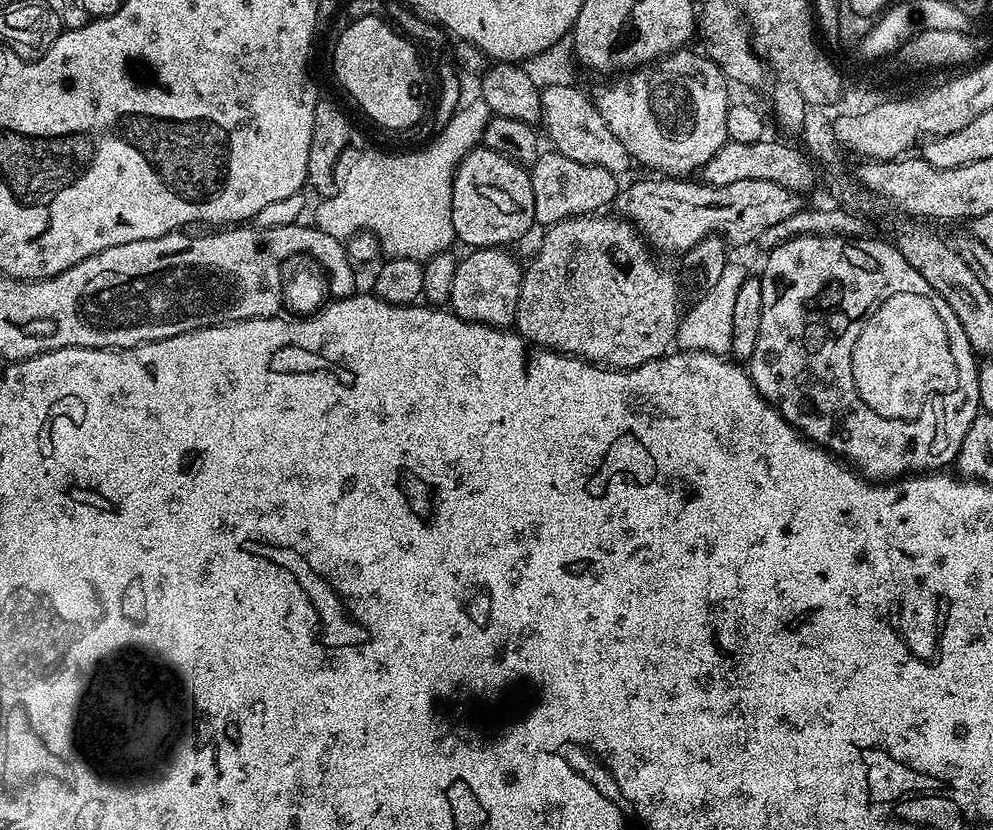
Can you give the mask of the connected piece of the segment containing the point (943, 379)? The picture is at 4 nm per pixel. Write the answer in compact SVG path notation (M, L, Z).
M902 290L898 294L890 294L882 304L872 304L866 312L866 320L870 320L870 324L860 338L852 360L852 384L856 388L856 400L860 400L862 406L878 412L880 416L900 420L906 426L918 422L938 426L938 418L920 416L918 408L920 404L928 404L930 396L934 392L940 392L940 388L954 388L958 384L958 364L952 346L958 346L960 340L954 338L958 336L954 332L954 310L942 310L936 300L924 300L926 296L935 293Z

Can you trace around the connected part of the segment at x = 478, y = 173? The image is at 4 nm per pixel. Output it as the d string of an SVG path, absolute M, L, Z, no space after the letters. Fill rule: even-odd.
M483 146L467 152L452 183L452 221L456 240L469 249L512 246L536 224L529 169Z

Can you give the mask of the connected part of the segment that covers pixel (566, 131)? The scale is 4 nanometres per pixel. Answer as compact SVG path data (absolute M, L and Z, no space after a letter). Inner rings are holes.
M573 85L550 86L540 94L540 114L542 128L552 139L551 147L557 152L566 154L566 158L574 158L574 162L586 162L586 166L602 166L602 170L610 170L617 176L623 177L628 167L633 167L632 156L618 142L614 130L606 126L606 118L596 108L595 99L584 92L579 92Z

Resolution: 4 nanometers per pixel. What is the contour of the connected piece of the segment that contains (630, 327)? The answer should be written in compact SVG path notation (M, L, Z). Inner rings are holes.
M608 214L575 216L569 220L553 224L545 231L548 233L541 238L540 245L537 246L536 253L532 256L532 261L526 264L526 267L523 269L524 281L518 294L514 328L529 344L537 348L547 348L549 352L562 352L566 356L579 356L580 359L587 360L589 364L598 364L617 370L627 370L642 366L651 360L660 359L661 356L665 355L676 344L676 331L680 329L682 319L682 307L680 308L680 288L682 289L682 284L675 271L672 273L670 269L663 268L655 260L657 257L650 251L648 241L640 235L634 225L628 223L627 220L619 215L604 215Z

